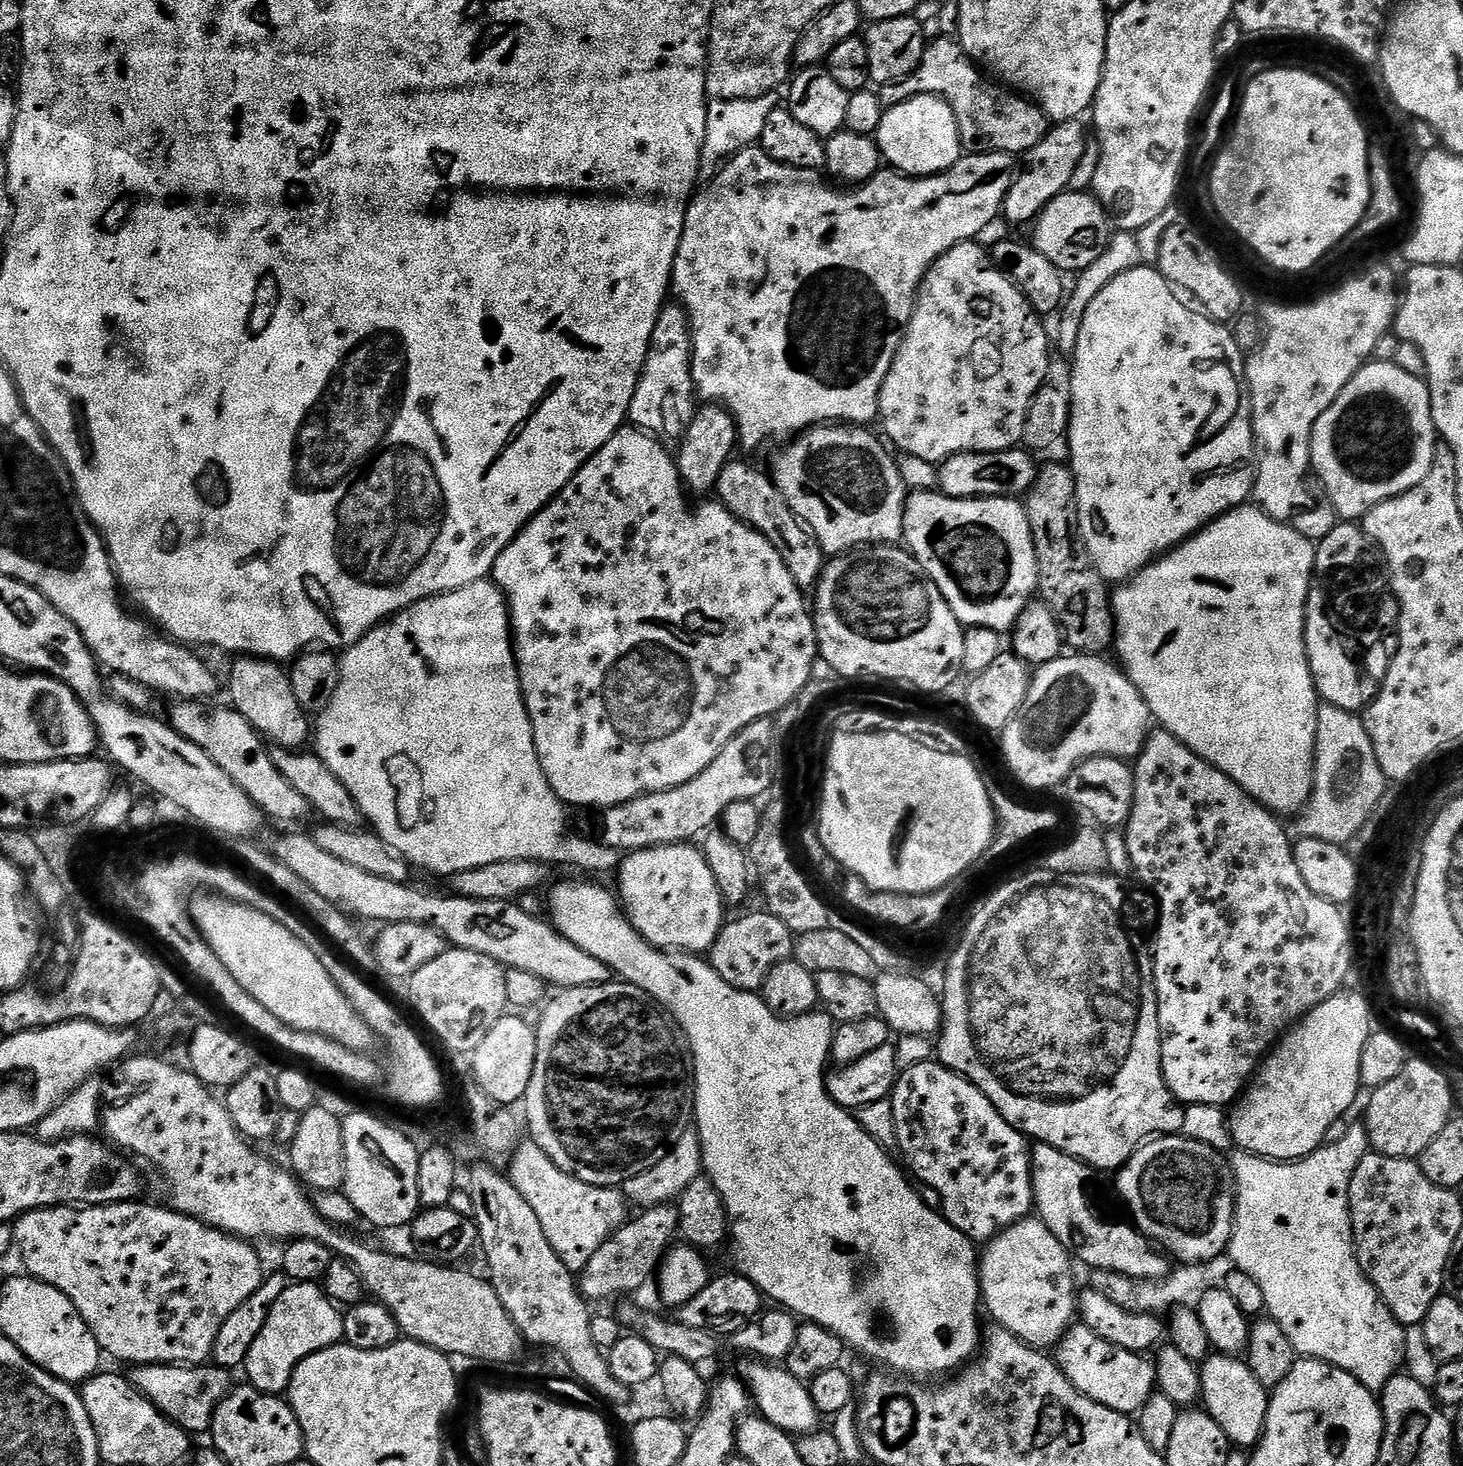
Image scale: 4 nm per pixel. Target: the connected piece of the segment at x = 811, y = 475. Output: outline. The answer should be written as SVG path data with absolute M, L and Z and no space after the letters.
M835 423L809 428L797 435L772 460L770 475L790 510L816 537L828 554L843 554L877 544L895 545L904 534L906 487L897 461L868 433L864 426L837 426Z

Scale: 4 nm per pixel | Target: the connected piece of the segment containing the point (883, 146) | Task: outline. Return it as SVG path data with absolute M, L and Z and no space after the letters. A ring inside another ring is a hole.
M911 96L893 108L885 108L884 117L874 133L881 157L895 171L909 178L937 176L954 167L962 155L958 122L954 110L940 96Z

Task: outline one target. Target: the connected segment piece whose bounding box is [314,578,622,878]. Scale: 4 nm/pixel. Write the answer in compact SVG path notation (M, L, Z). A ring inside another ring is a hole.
M485 578L478 582L470 582L470 586L462 586L453 592L441 592L438 596L428 596L424 600L414 602L406 610L396 613L395 616L385 620L382 624L377 624L375 628L370 629L361 640L354 642L350 647L343 649L342 655L339 657L340 677L338 678L338 690L334 690L334 694L330 698L330 702L326 706L324 712L319 713L317 722L314 724L314 744L316 740L315 755L330 770L330 774L334 774L334 778L338 778L338 782L342 782L342 786L346 786L346 790L350 790L350 798L354 798L354 802L360 808L360 812L364 815L365 821L370 825L371 831L375 835L382 837L385 844L392 849L395 855L400 856L403 860L408 861L413 869L421 868L424 872L429 872L432 876L444 876L450 878L454 874L458 874L462 870L474 870L478 866L490 866L490 862L510 862L511 860L538 860L542 864L555 866L555 864L577 864L581 868L581 873L592 874L588 872L612 872L615 873L620 867L622 853L613 848L606 848L603 844L595 839L583 840L580 836L571 836L568 833L568 824L564 821L565 805L554 794L554 790L550 786L550 782L546 778L546 774L542 770L542 766L538 762L538 750L534 746L534 734L530 726L530 718L528 711L524 705L524 696L520 692L520 675L516 669L516 653L512 650L512 626L508 618L508 604L504 601L502 590L496 581L491 578Z

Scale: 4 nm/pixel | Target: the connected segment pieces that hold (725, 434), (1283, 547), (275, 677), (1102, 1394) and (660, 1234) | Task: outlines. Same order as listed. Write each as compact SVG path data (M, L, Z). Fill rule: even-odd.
M705 403L697 407L692 415L692 421L687 432L680 437L678 447L675 449L674 459L676 469L680 471L680 481L685 489L692 492L711 493L718 482L718 474L727 466L728 461L733 459L738 448L738 429L736 419L729 414L720 404Z
M1241 506L1225 512L1217 520L1195 532L1190 539L1179 544L1170 552L1165 552L1159 560L1124 581L1111 593L1112 614L1116 617L1116 638L1114 652L1120 655L1119 663L1130 683L1142 694L1151 719L1156 720L1169 732L1172 740L1180 740L1194 754L1198 754L1210 766L1222 770L1248 796L1252 796L1264 808L1281 817L1295 817L1303 812L1312 796L1312 783L1316 777L1316 727L1320 704L1316 695L1314 678L1308 665L1308 655L1304 645L1304 611L1308 594L1313 587L1312 568L1317 567L1317 545L1302 538L1291 523L1275 520L1256 506Z
M240 656L232 664L228 672L228 696L231 707L235 708L246 722L269 745L277 748L300 750L310 740L310 716L298 702L298 694L294 694L292 677L284 672L279 663L262 660L258 656Z
M1073 1323L1064 1333L1063 1339L1054 1349L1054 1359L1062 1374L1066 1374L1066 1378L1079 1392L1102 1406L1110 1406L1110 1410L1139 1413L1144 1403L1154 1395L1155 1363L1139 1352L1122 1350L1122 1346L1114 1346L1114 1342L1098 1338L1098 1334L1094 1334L1094 1330L1085 1324Z
M675 1203L645 1208L639 1214L633 1215L623 1227L617 1229L601 1248L589 1260L583 1272L578 1276L580 1294L588 1302L608 1300L611 1296L624 1296L627 1292L636 1292L648 1279L655 1277L662 1257L673 1247L680 1231L680 1210Z

